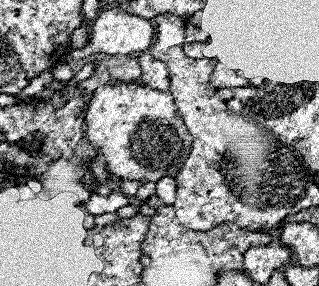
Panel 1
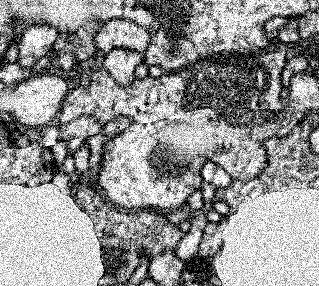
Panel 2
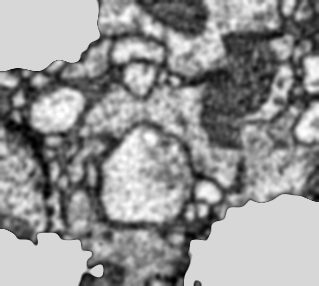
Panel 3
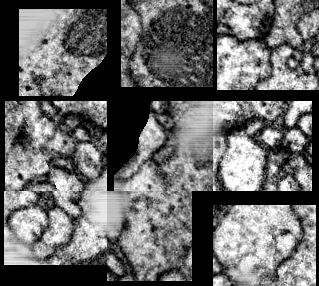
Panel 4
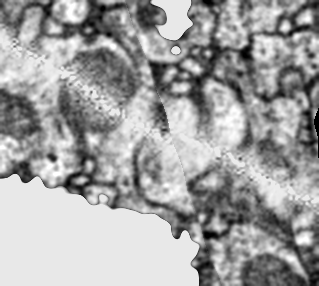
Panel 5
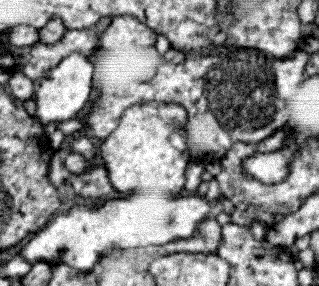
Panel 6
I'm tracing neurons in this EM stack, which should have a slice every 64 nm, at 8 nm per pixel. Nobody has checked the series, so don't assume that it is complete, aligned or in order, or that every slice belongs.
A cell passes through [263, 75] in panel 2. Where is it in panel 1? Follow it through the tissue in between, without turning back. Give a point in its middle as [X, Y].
[236, 172]

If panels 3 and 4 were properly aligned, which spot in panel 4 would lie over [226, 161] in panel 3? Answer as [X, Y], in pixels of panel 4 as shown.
[145, 8]

